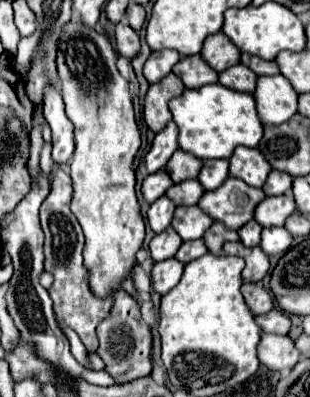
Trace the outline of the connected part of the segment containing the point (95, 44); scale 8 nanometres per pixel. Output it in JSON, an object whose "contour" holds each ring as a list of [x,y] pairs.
{"contour":[[[72,19],[58,41],[58,75],[62,81],[62,97],[66,103],[66,115],[74,123],[76,151],[70,163],[70,177],[74,187],[72,213],[82,225],[86,245],[84,245],[84,265],[90,273],[90,289],[94,297],[106,299],[116,295],[122,281],[130,277],[130,271],[136,267],[136,251],[144,241],[144,217],[140,213],[140,203],[136,199],[136,177],[134,177],[134,155],[140,149],[140,131],[134,121],[132,99],[128,93],[128,81],[116,69],[116,51],[112,49],[108,37],[94,29],[84,27]]]}

